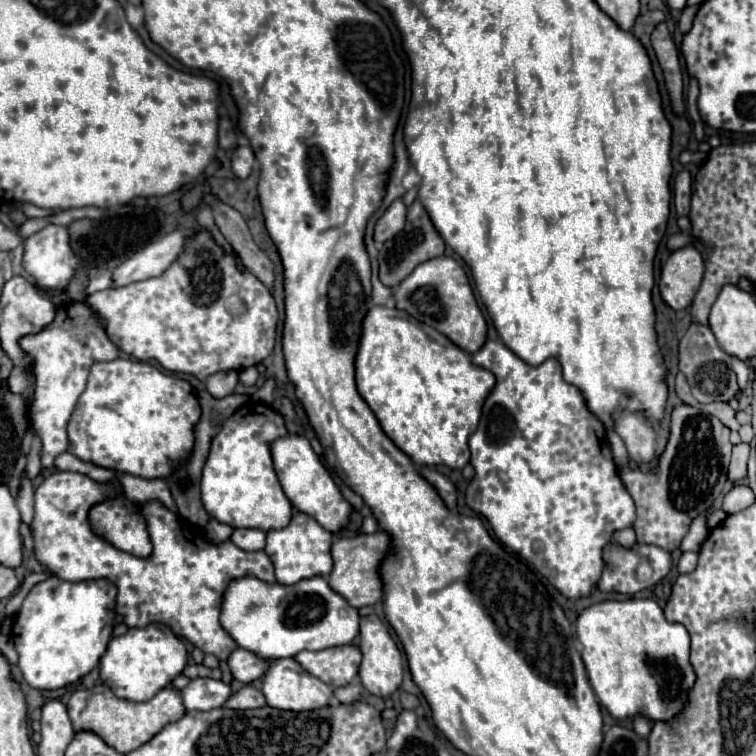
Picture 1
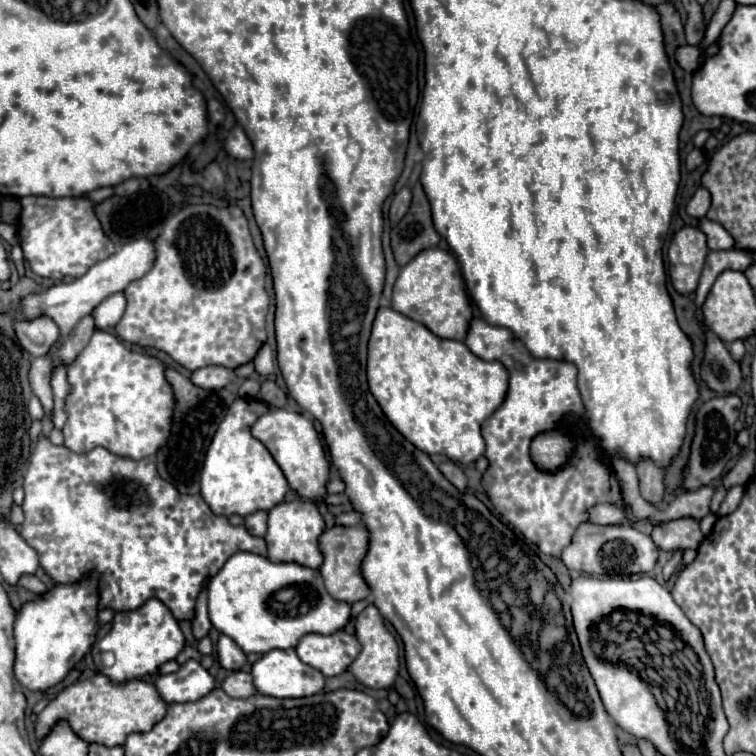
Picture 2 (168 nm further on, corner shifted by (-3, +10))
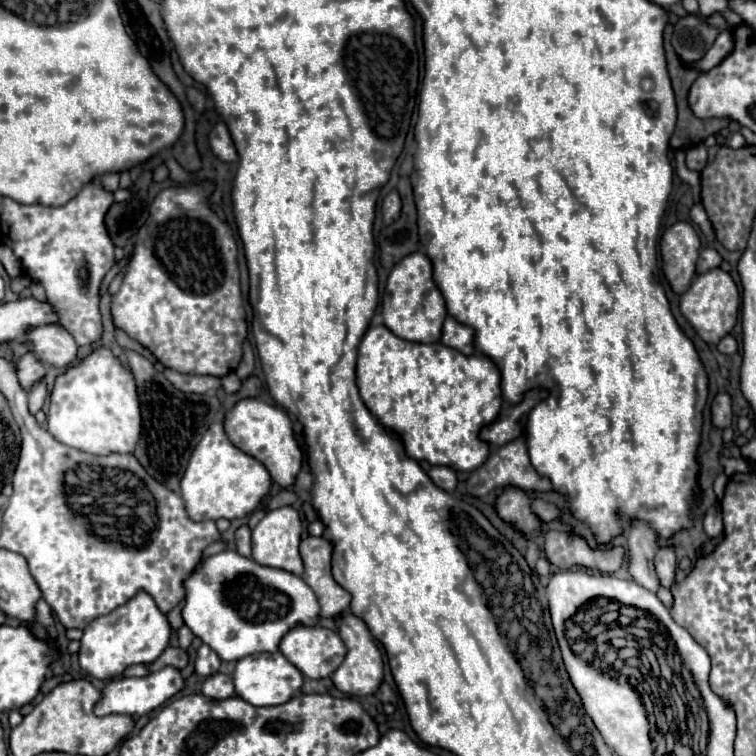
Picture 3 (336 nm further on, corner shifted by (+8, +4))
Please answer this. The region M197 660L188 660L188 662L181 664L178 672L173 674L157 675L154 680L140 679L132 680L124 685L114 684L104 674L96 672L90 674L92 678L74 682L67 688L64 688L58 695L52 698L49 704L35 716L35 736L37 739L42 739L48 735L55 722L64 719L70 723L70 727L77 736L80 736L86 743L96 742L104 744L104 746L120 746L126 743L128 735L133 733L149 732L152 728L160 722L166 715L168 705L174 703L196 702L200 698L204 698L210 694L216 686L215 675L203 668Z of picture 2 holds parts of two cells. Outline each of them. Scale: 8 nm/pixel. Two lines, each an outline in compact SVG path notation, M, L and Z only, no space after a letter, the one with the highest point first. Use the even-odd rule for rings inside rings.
M188 660L181 664L178 672L157 675L153 680L157 692L164 702L174 703L196 702L210 694L216 686L215 675L203 668L197 660Z
M96 672L90 674L92 678L74 682L64 688L58 695L52 698L49 704L35 716L35 736L42 739L48 735L55 722L64 719L70 723L70 727L77 736L80 736L86 743L96 742L104 746L120 746L126 743L128 735L133 733L149 732L166 715L168 704L164 702L160 692L157 692L152 679L132 680L124 685L114 684L104 674Z

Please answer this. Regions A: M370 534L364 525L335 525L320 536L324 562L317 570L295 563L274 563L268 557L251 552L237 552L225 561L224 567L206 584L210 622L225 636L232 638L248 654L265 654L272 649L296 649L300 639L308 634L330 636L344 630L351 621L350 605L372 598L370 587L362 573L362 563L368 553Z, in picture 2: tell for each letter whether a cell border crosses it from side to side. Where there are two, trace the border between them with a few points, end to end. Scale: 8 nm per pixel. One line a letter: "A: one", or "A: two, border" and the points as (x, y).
A: two, border (319, 569), (327, 591), (336, 599), (347, 601), (350, 604)

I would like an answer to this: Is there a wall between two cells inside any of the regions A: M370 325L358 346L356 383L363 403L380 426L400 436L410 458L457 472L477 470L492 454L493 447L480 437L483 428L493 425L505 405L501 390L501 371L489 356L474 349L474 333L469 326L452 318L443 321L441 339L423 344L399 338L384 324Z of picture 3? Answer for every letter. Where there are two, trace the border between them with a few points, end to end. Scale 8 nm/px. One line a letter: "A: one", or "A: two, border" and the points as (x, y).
A: two, border (439, 341), (466, 354), (475, 352)

